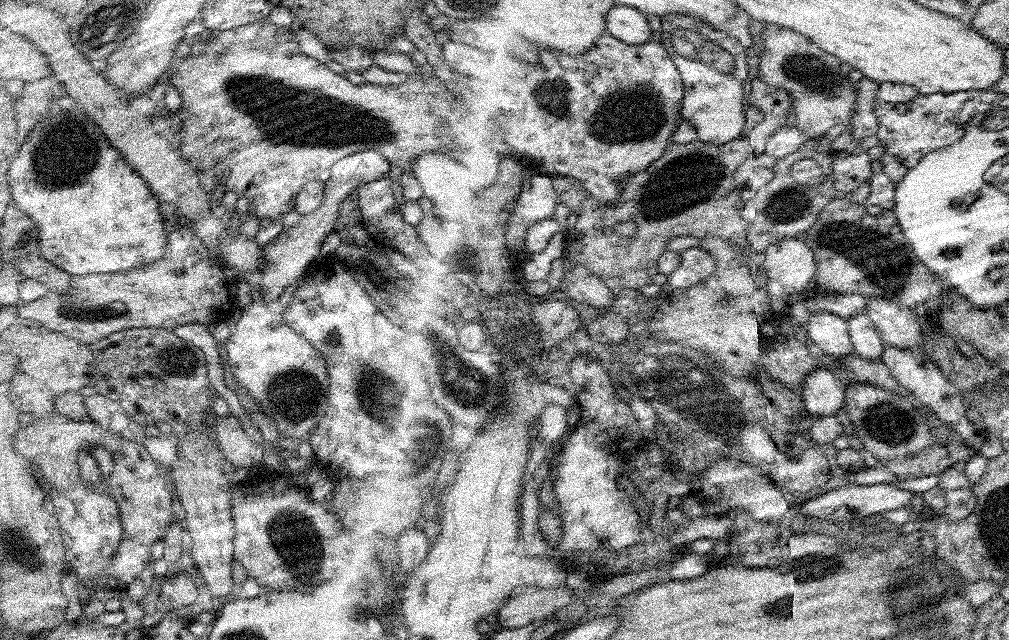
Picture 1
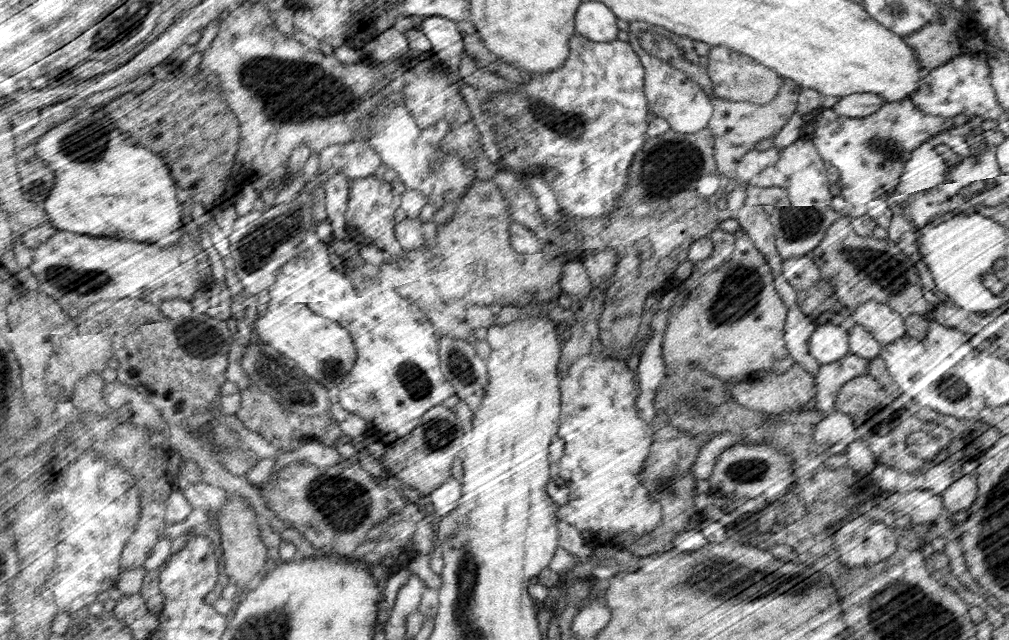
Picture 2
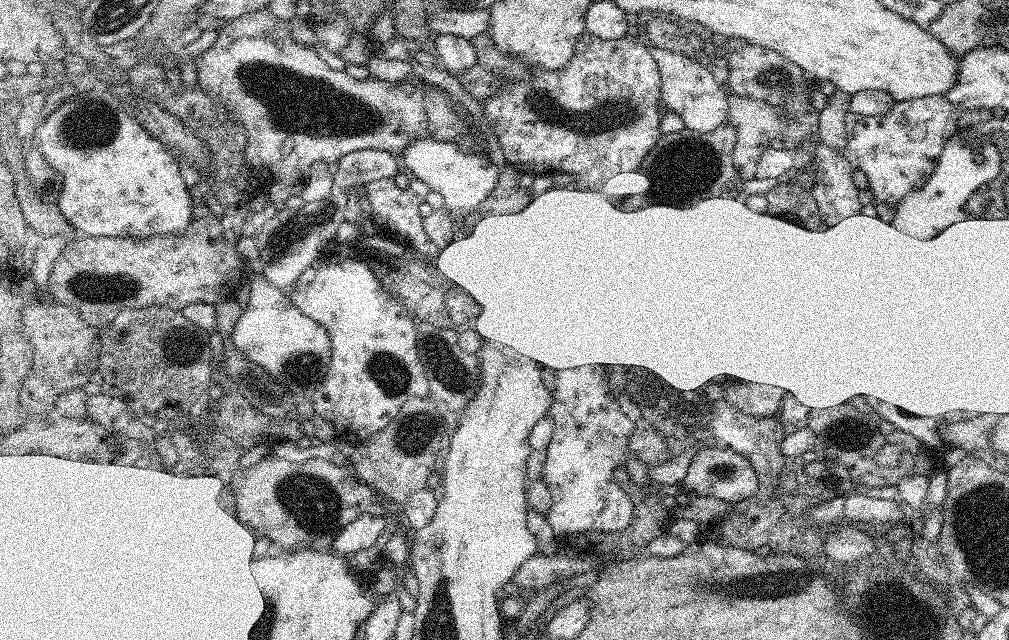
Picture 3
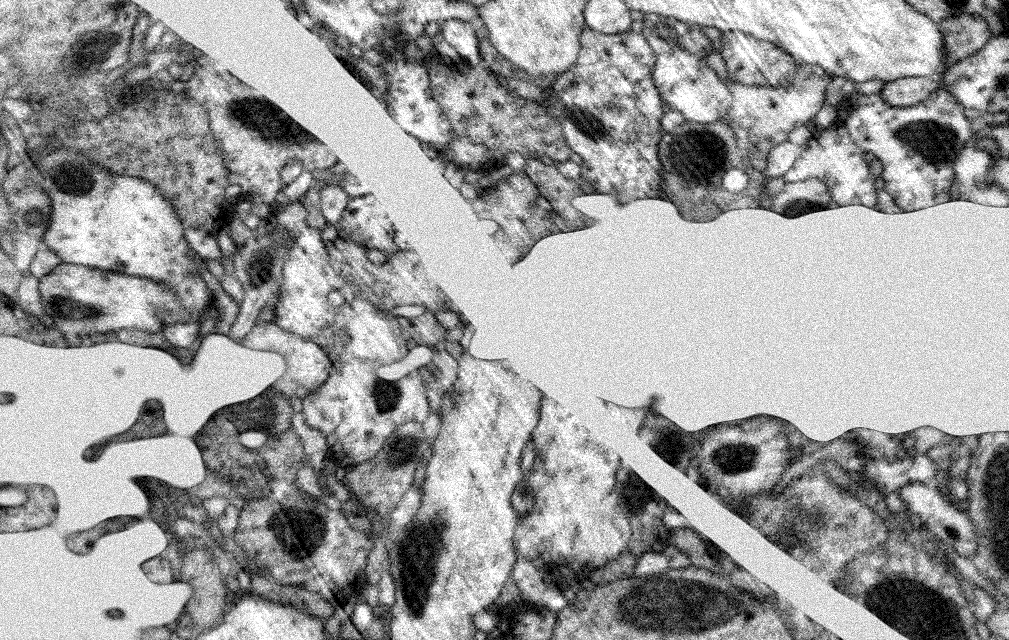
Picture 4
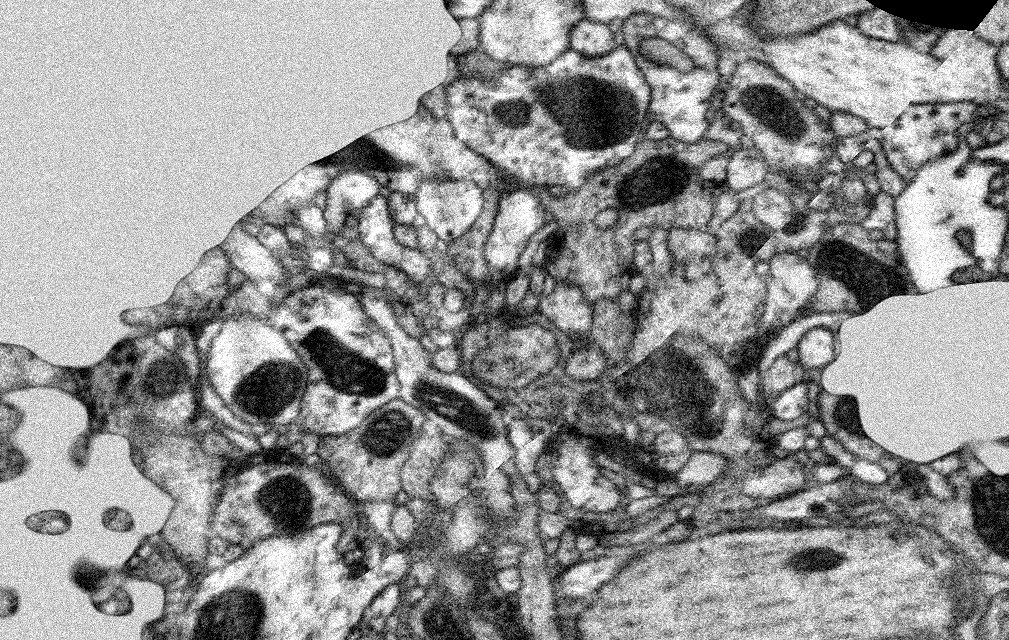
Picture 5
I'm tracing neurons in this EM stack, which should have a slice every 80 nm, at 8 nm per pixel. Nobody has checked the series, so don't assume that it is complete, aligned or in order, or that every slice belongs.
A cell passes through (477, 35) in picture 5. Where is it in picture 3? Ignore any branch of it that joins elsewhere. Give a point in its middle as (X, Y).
(470, 25)

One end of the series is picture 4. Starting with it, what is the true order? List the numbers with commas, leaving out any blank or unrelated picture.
4, 2, 3, 1, 5

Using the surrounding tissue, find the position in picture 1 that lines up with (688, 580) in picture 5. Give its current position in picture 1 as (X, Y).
(707, 622)

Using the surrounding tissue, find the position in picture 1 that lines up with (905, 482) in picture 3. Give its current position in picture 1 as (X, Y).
(940, 474)

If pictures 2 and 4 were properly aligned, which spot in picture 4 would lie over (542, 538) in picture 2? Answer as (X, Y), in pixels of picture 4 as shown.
(497, 565)

